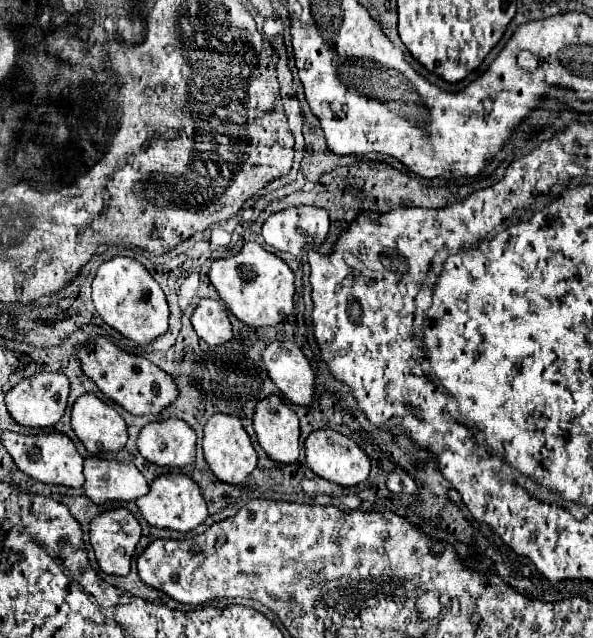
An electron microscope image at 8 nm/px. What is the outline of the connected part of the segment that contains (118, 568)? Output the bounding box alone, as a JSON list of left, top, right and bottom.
[89,508,141,576]

